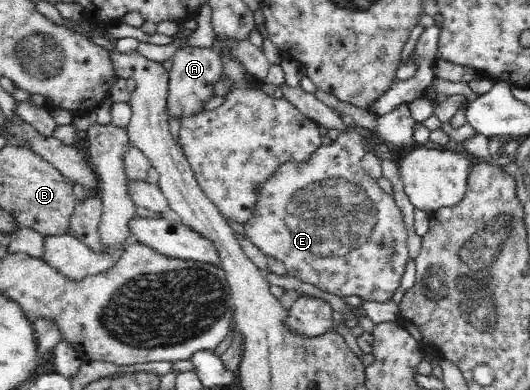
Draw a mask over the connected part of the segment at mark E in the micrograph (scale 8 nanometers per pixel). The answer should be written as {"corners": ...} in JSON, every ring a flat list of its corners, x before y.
{"corners":[[358,130,336,133,332,143,320,145,308,161,288,161,282,165,261,188,253,219,243,226,254,246,284,263,287,275,332,295,357,295,367,301,386,303,392,301,410,259,408,231,393,195,384,193,361,167,365,153,362,140]]}

